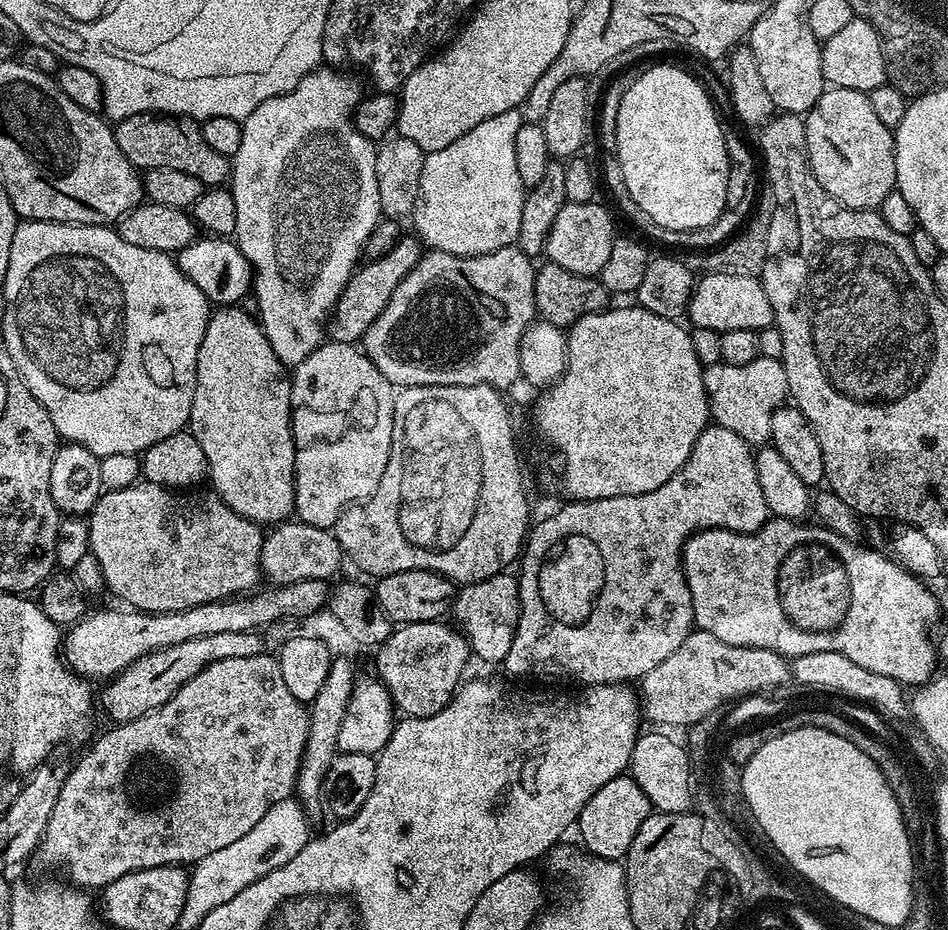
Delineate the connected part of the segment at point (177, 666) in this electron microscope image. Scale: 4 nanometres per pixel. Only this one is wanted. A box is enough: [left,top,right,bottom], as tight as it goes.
[98,630,265,724]

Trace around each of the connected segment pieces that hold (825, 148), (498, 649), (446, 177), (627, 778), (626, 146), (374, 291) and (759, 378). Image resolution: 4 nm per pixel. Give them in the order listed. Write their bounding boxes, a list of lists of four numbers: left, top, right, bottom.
[[803,87,896,209],[450,571,520,665],[410,108,526,256],[578,774,653,861],[616,64,728,231],[327,234,421,344],[704,355,788,446]]

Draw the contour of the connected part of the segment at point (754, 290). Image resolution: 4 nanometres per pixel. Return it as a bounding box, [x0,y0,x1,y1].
[686,272,774,333]

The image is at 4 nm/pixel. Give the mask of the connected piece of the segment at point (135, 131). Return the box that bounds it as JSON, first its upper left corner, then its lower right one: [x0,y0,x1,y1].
[115,112,229,186]

